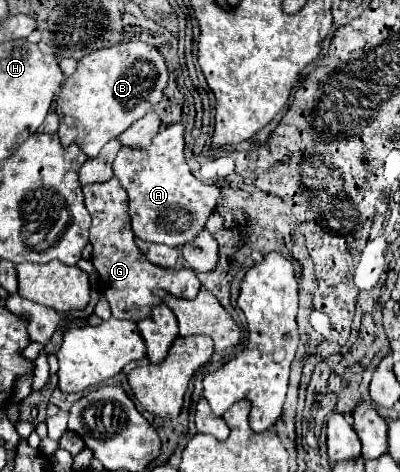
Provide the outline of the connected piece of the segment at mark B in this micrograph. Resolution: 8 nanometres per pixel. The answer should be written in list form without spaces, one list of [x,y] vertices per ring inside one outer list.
[[[129,41],[89,53],[79,61],[77,71],[65,79],[57,97],[61,145],[77,143],[87,157],[97,157],[105,143],[119,137],[163,99],[167,79],[165,57],[149,43]]]

